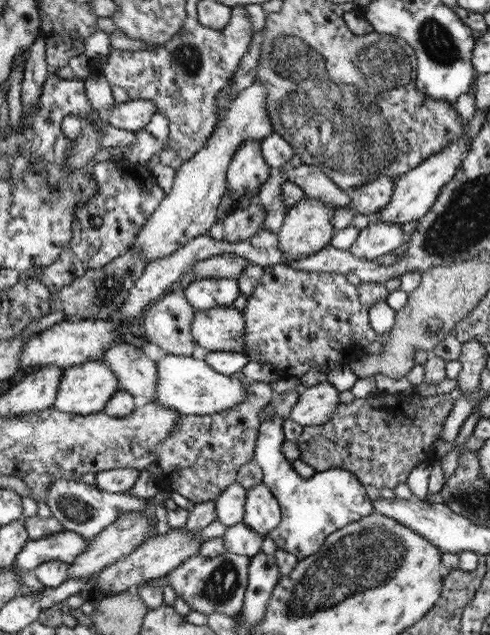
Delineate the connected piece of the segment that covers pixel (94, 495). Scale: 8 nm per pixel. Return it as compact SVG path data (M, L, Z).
M55 479L51 483L48 494L48 503L52 515L66 528L80 535L82 539L91 540L94 536L104 531L109 525L117 521L118 517L125 513L147 513L147 499L137 498L129 492L107 493L97 487L82 482L81 480Z

